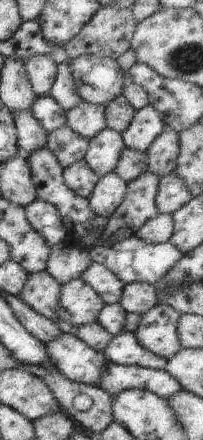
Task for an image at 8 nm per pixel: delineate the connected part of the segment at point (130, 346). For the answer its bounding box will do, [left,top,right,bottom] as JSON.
[103,333,167,369]

